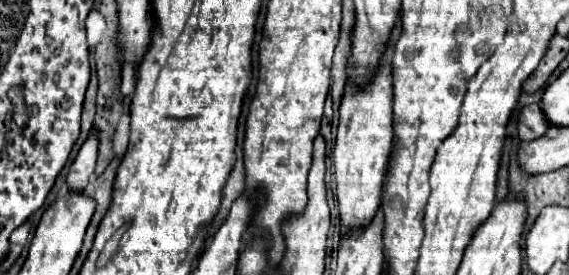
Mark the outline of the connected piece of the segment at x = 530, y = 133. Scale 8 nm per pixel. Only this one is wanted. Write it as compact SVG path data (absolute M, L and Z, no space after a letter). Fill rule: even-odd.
M539 105L521 107L519 117L517 117L517 131L519 131L521 141L539 139L543 135L543 131L547 131L547 127L549 127L549 123L543 117Z

